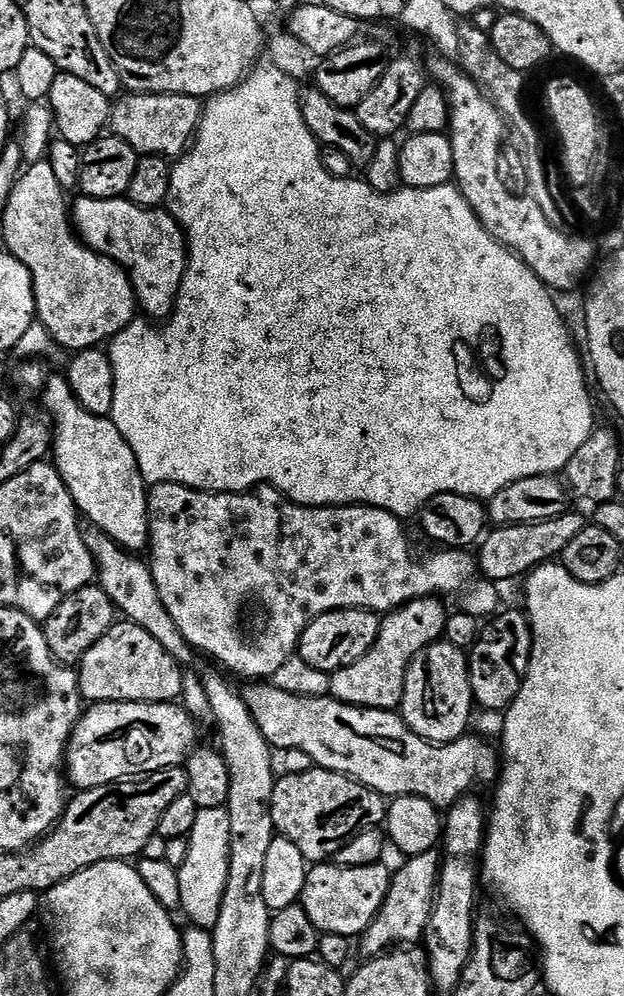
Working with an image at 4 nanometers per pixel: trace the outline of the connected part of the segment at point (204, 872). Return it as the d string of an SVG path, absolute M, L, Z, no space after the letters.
M227 807L202 808L198 818L194 818L194 830L186 839L186 862L178 870L180 904L195 927L211 930L218 922L230 866L230 814Z

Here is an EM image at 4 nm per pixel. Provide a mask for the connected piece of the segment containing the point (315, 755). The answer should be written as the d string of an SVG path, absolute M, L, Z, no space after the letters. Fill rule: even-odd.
M252 682L247 687L242 692L243 700L254 722L258 724L258 729L273 749L285 748L288 752L301 752L312 759L309 761L315 767L349 776L385 798L417 796L426 798L426 802L436 808L447 810L453 808L463 796L469 795L479 780L491 785L497 779L502 763L497 749L492 749L486 741L479 740L473 734L459 736L449 744L432 744L429 740L418 738L418 734L408 728L403 715L386 708L355 708L353 704L332 699L331 695L299 696L276 688L272 682Z

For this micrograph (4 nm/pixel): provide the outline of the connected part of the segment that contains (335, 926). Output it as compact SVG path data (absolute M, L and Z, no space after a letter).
M320 862L309 867L306 886L299 898L308 920L314 922L314 926L322 934L329 932L349 938L359 937L378 914L390 890L393 869L386 865L387 863L381 862L344 868L335 862Z

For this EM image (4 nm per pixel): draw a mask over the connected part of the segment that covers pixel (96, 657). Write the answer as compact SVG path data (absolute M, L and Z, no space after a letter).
M117 622L80 659L80 694L88 702L117 700L127 704L166 704L179 701L184 692L184 676L176 659L146 630L137 624Z

